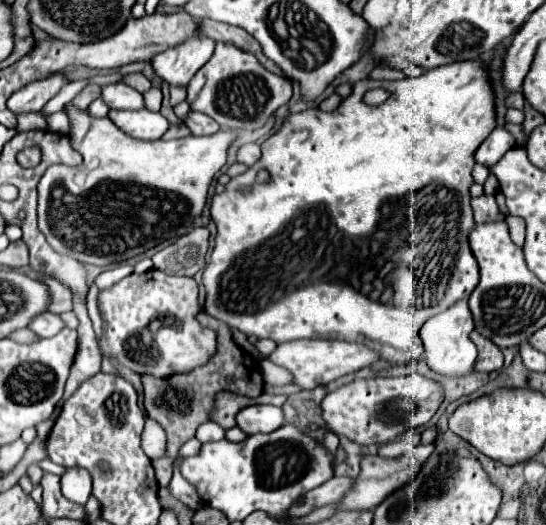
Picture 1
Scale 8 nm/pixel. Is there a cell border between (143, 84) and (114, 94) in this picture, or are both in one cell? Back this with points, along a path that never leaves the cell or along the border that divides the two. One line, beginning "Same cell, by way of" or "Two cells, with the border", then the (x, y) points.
Two cells, with the border (122, 81), (124, 84), (127, 84), (128, 86), (131, 86), (132, 88), (138, 90), (138, 92), (143, 93)

